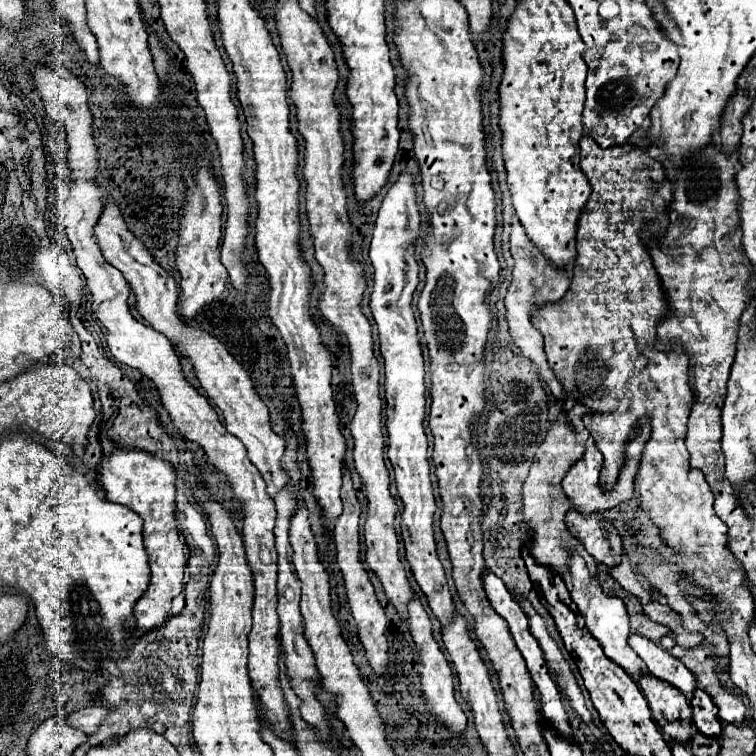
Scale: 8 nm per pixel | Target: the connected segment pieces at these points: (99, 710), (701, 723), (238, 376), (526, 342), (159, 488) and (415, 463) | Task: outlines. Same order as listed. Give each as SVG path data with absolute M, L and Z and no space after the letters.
M91 705L91 707L85 707L85 709L77 711L77 713L67 715L67 721L69 721L73 727L81 729L83 733L93 735L93 733L97 731L99 723L105 719L105 715L107 715L107 709L105 709L105 707Z
M697 689L693 693L693 699L691 699L691 709L695 709L697 731L707 735L707 737L719 737L723 727L721 727L721 721L717 717L719 709L715 709L715 703L711 701L711 697L707 697L707 693Z
M103 195L103 211L99 215L97 225L93 227L93 235L97 239L97 245L105 257L107 263L117 267L127 283L131 285L135 297L137 297L137 311L141 317L155 327L159 333L163 333L169 341L173 341L173 347L191 359L197 379L201 387L207 391L207 395L215 401L215 405L221 409L225 427L229 429L231 435L239 437L241 443L245 445L251 463L259 469L261 477L265 479L267 485L267 495L275 497L281 489L289 487L289 473L281 467L281 457L285 453L285 439L273 433L271 421L269 421L269 411L267 405L259 399L259 395L253 389L253 383L247 375L247 371L229 355L227 347L211 337L209 333L187 327L181 317L177 315L177 285L175 279L151 257L149 249L141 239L137 239L127 223L121 207L113 201L111 195Z
M513 219L513 231L511 231L511 255L515 257L515 267L513 267L513 279L511 279L511 285L509 285L509 291L505 295L505 307L507 307L507 321L509 321L509 331L511 331L511 337L515 341L515 345L521 349L521 353L533 361L533 365L537 367L539 375L547 381L551 393L559 399L565 401L565 393L563 393L563 387L561 383L555 379L553 371L549 369L547 365L547 359L545 359L545 351L543 351L543 337L541 333L535 329L533 321L531 321L531 313L539 307L545 307L545 305L553 305L553 303L559 303L565 295L565 291L569 289L569 273L567 271L559 271L555 269L545 257L543 253L539 253L539 249L535 249L531 245L531 241L527 241L527 233L525 229L521 227L519 219Z
M115 447L111 451L111 457L101 461L101 483L105 487L107 499L129 507L143 519L143 539L149 553L151 581L143 597L133 607L135 629L149 631L163 625L169 617L173 597L183 591L187 555L185 545L179 541L179 529L175 519L175 481L177 477L171 463L155 459L145 451Z
M407 171L399 175L393 187L383 197L375 231L371 239L371 263L375 269L375 285L371 293L371 313L379 329L381 355L385 361L385 401L387 401L387 433L389 449L387 457L395 471L397 493L403 501L403 521L401 533L405 541L407 561L411 571L427 595L429 607L447 625L451 613L455 611L449 585L443 573L443 565L437 557L435 537L433 537L433 517L437 511L431 469L427 461L427 435L423 431L425 417L425 357L419 341L419 325L411 309L413 293L419 285L419 263L415 259L415 237L421 229L421 215L415 191L415 177Z

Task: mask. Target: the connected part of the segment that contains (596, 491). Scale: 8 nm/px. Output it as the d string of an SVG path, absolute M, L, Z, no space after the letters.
M643 419L639 423L637 429L633 429L633 435L625 447L627 451L627 461L625 461L625 467L623 467L623 473L617 481L617 485L613 489L603 489L599 485L599 471L603 467L603 461L601 461L601 453L597 451L597 447L593 443L587 443L587 451L585 455L567 471L565 479L563 479L563 491L567 493L567 499L571 503L571 507L575 507L577 513L581 515L593 515L593 513L603 513L607 509L613 509L617 507L619 503L623 501L629 501L633 497L633 477L637 473L637 467L639 467L639 459L641 459L641 451L643 451L643 445L645 441L649 439L649 423L647 419Z

